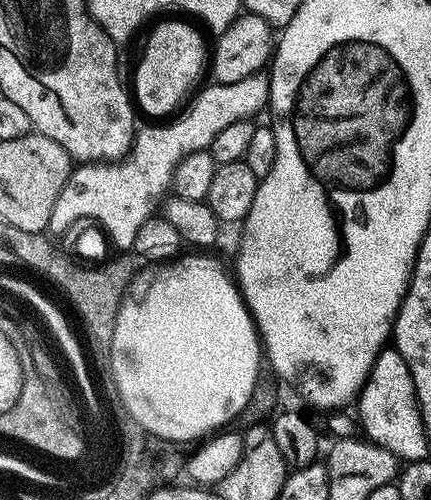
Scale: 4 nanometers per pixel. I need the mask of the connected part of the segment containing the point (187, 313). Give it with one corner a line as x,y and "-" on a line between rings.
194,252
191,258
175,257
161,264
150,264
134,275
130,285
125,287
125,295
118,307
115,318
115,335
109,346
108,358
110,358
110,370
114,373
114,386
126,405
126,410
150,433
154,438
164,438
168,442
187,444
193,438
205,439
213,435
225,422
230,422
241,415
242,410
249,402
260,379
258,369
264,366
264,347
260,341
258,327
254,319
250,317
250,311
246,309
246,303
242,300
242,292
238,289
235,279
226,275
226,270
214,258
205,258
205,253

